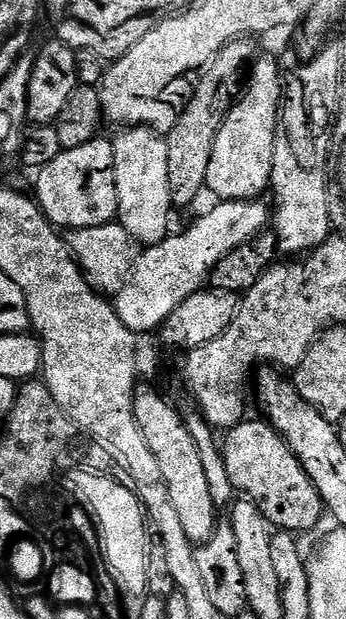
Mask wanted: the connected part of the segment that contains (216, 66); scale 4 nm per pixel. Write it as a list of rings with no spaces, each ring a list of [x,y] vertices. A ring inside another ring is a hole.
[[[250,37],[238,39],[234,43],[229,43],[210,62],[209,67],[201,72],[202,80],[199,81],[190,104],[186,108],[184,106],[181,108],[176,125],[168,132],[166,139],[168,181],[170,182],[170,202],[175,208],[186,207],[198,194],[203,194],[208,177],[208,161],[212,161],[212,145],[216,141],[216,133],[235,102],[234,82],[237,81],[242,66],[244,71],[247,63],[257,56],[258,49],[255,43],[257,42]]]

